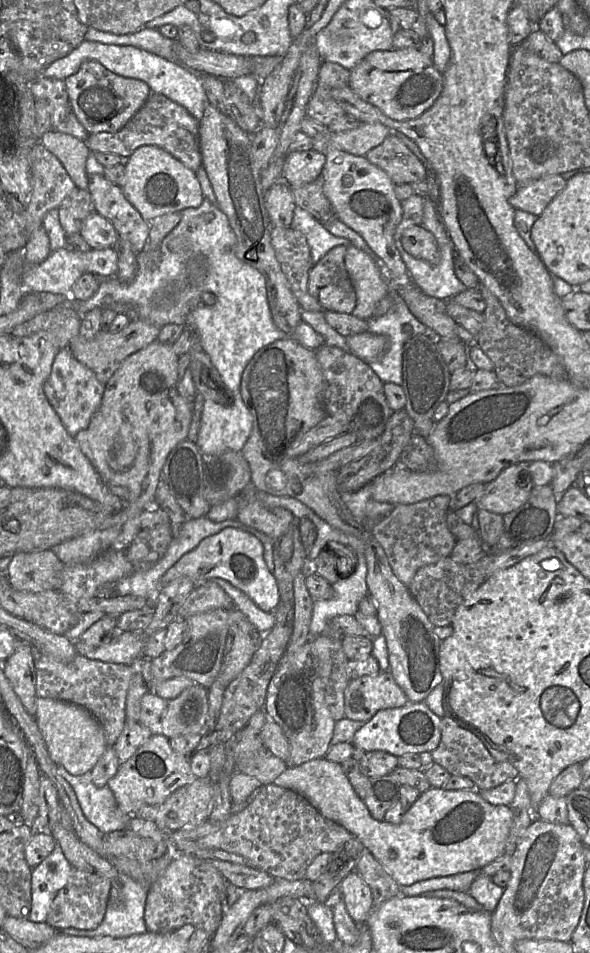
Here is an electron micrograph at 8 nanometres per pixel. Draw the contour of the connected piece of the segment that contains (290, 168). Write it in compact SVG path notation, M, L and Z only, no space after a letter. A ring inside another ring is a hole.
M314 150L289 152L285 158L282 180L292 189L302 187L320 177L325 161L325 154Z

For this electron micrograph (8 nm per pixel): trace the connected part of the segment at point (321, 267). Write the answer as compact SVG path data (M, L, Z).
M335 246L312 266L308 277L308 292L324 311L352 314L356 292L344 265L347 246Z

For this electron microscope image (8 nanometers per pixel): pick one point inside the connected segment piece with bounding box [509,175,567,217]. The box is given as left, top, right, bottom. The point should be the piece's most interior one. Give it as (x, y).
(533, 197)

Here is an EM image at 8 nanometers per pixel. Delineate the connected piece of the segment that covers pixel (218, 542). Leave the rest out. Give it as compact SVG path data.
M226 527L204 538L196 548L176 562L176 568L168 572L167 577L168 583L179 577L188 577L196 584L222 578L244 592L266 612L274 613L280 602L276 578L264 560L262 542L255 535L239 528Z

